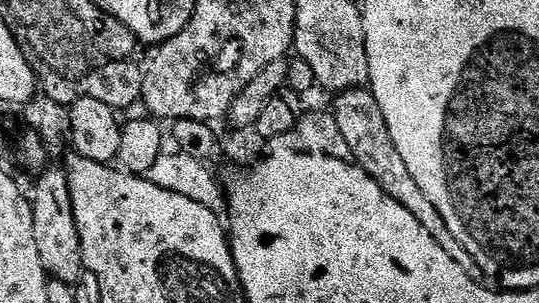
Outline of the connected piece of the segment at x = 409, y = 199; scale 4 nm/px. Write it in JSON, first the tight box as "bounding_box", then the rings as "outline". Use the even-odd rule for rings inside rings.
{"bounding_box":[334,88,482,282],"outline":[[[371,88],[348,89],[345,93],[339,94],[335,101],[334,116],[352,152],[352,161],[367,171],[372,176],[372,181],[378,183],[378,187],[382,187],[386,195],[390,195],[390,199],[402,203],[402,207],[406,207],[406,211],[410,211],[410,215],[418,219],[418,223],[430,233],[430,238],[458,263],[458,267],[462,267],[462,271],[466,271],[470,279],[479,282],[482,274],[478,263],[474,263],[470,251],[466,251],[466,247],[462,247],[462,243],[454,239],[450,227],[446,227],[446,219],[438,215],[438,207],[434,207],[434,203],[426,199],[422,187],[414,183],[414,175],[410,175],[402,155],[398,155],[398,147],[394,147],[394,139],[390,139],[386,119],[382,119],[382,107],[378,107],[378,99],[374,99]]]}

